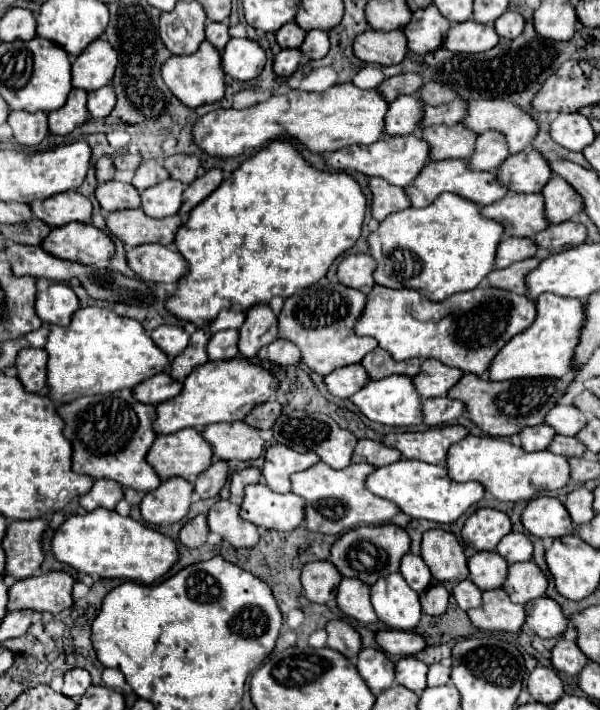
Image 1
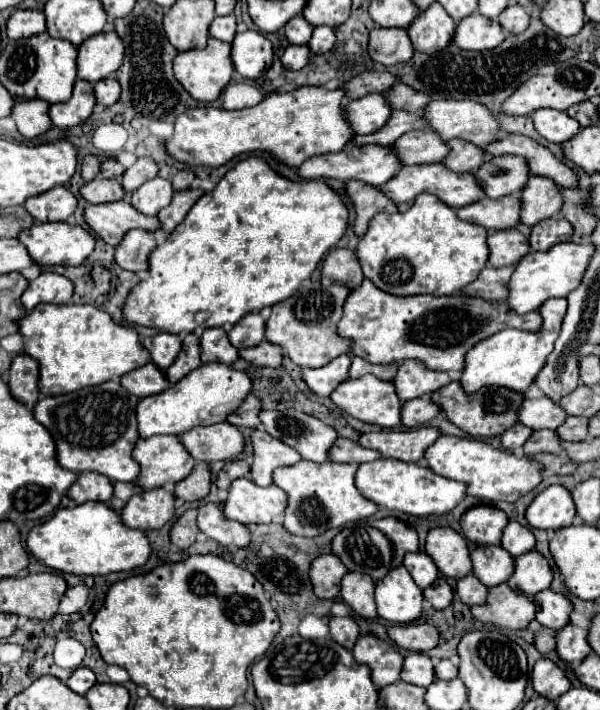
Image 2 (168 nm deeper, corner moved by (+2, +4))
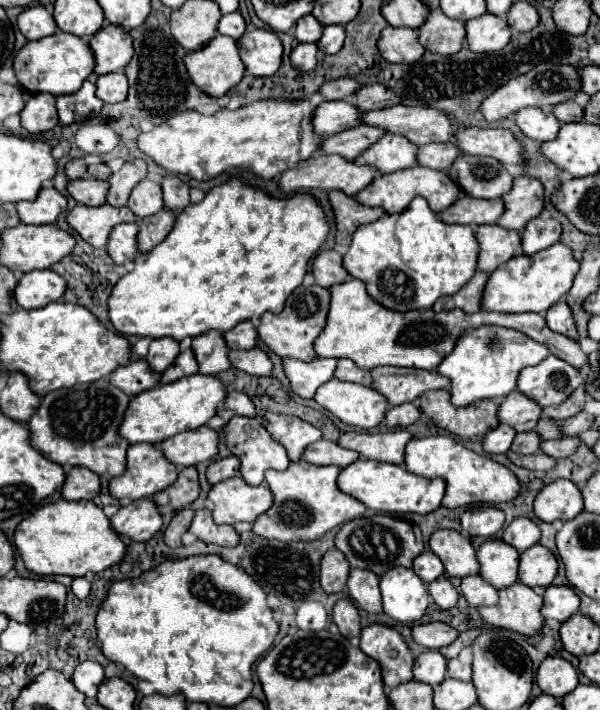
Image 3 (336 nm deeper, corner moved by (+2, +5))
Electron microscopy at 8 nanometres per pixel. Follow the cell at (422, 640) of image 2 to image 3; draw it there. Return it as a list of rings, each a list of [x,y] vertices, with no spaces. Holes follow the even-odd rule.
[[[426,623],[412,627],[412,639],[426,649],[440,649],[450,645],[458,637],[458,631],[446,623]]]

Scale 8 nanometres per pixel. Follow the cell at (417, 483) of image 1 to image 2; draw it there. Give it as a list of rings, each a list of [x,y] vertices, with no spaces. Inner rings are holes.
[[[378,458],[368,464],[360,464],[356,472],[356,488],[358,492],[372,500],[380,508],[406,512],[412,516],[430,516],[430,514],[446,514],[450,512],[458,502],[464,500],[466,488],[462,482],[448,480],[444,476],[436,476],[426,466],[418,464],[406,464],[400,460],[390,458]]]

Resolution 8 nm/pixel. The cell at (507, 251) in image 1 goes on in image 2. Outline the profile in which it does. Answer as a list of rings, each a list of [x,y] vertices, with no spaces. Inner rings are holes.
[[[512,228],[512,230],[490,232],[488,248],[490,248],[488,264],[494,268],[502,268],[502,266],[514,266],[524,254],[528,254],[530,244],[528,238],[518,228]]]

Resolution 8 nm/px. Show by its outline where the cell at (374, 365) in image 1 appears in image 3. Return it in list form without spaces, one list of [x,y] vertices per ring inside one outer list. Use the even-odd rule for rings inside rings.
[[[338,359],[338,367],[334,377],[342,379],[342,381],[352,381],[352,383],[360,383],[360,385],[370,385],[372,383],[372,375],[366,369],[360,369],[358,365],[354,365],[352,359]]]

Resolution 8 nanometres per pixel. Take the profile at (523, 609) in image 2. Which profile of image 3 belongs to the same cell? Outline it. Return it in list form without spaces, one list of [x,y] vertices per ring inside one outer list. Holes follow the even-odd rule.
[[[520,581],[512,583],[506,589],[500,589],[500,601],[492,607],[480,607],[480,617],[494,627],[510,629],[522,635],[534,635],[542,629],[544,619],[540,615],[542,597],[522,585]]]

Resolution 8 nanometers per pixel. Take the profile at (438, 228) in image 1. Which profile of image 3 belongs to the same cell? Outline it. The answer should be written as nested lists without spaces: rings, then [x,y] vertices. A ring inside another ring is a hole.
[[[414,197],[406,211],[398,215],[384,215],[374,223],[360,225],[356,229],[350,249],[344,255],[344,267],[348,273],[366,283],[368,293],[388,309],[412,311],[412,309],[430,309],[436,299],[442,295],[454,295],[464,287],[476,273],[480,245],[476,241],[474,227],[468,225],[448,225],[434,213],[424,197]]]

